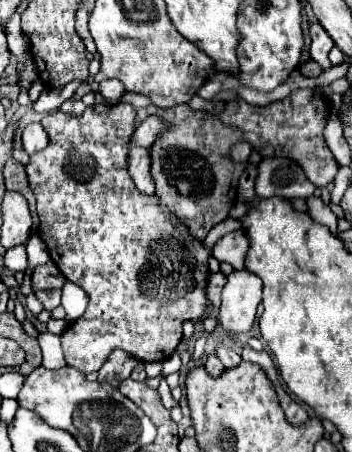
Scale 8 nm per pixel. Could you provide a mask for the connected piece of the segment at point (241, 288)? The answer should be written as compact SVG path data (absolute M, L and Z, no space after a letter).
M233 270L227 276L227 284L221 296L221 326L225 334L235 336L247 332L255 322L257 306L261 304L263 282L257 274L243 270Z

